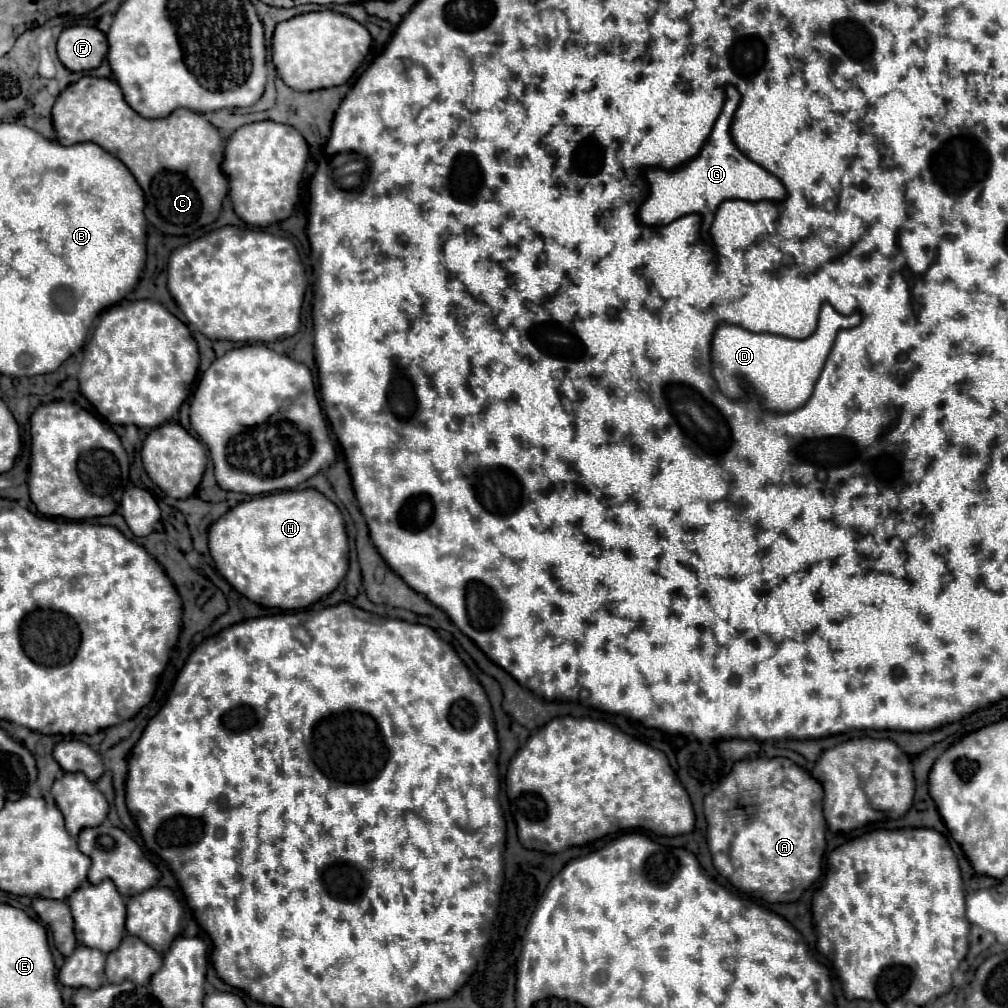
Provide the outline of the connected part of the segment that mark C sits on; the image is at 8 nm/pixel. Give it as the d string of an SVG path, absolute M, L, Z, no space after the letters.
M83 76L81 80L67 86L59 94L53 106L53 128L57 132L57 140L63 146L73 146L79 142L95 142L103 150L117 156L131 170L131 174L143 188L147 202L145 216L149 224L153 224L157 230L171 236L189 236L199 228L217 220L221 202L227 194L227 178L219 172L219 164L223 160L223 140L217 128L209 124L201 114L191 112L187 108L179 108L169 118L145 120L129 108L115 80Z

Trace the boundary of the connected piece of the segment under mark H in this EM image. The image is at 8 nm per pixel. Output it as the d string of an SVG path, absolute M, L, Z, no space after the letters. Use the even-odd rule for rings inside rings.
M313 488L239 502L209 528L209 552L219 574L251 602L267 608L307 608L333 592L347 572L347 550L339 508Z

